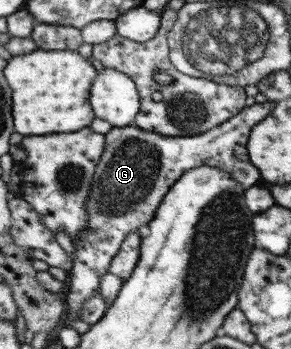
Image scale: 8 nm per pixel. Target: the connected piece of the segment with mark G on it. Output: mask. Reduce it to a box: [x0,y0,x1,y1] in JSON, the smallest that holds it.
[61,102,274,327]

